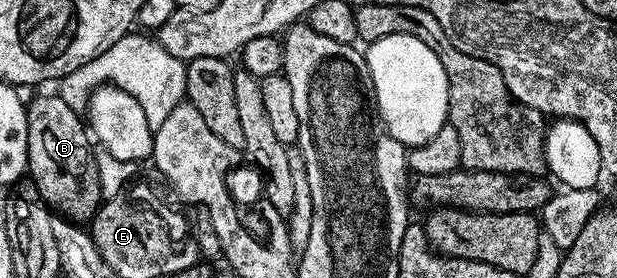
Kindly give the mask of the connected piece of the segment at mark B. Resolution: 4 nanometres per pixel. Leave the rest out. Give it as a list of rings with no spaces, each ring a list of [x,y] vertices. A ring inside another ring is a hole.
[[[58,93],[38,95],[34,100],[29,100],[26,103],[26,116],[28,117],[26,166],[29,178],[36,185],[40,197],[46,202],[47,207],[63,216],[75,221],[93,220],[94,214],[104,200],[98,172],[98,155],[92,146],[92,135],[83,116],[73,111],[68,101],[64,101]]]

